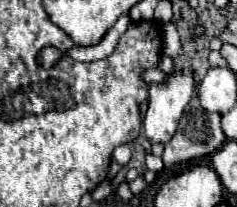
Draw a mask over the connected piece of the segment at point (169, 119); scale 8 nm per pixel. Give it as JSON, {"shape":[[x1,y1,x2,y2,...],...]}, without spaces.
{"shape":[[170,73,166,83,150,85,148,111,144,115,144,131,150,143,166,145,178,129,184,107,194,91,192,73]]}

